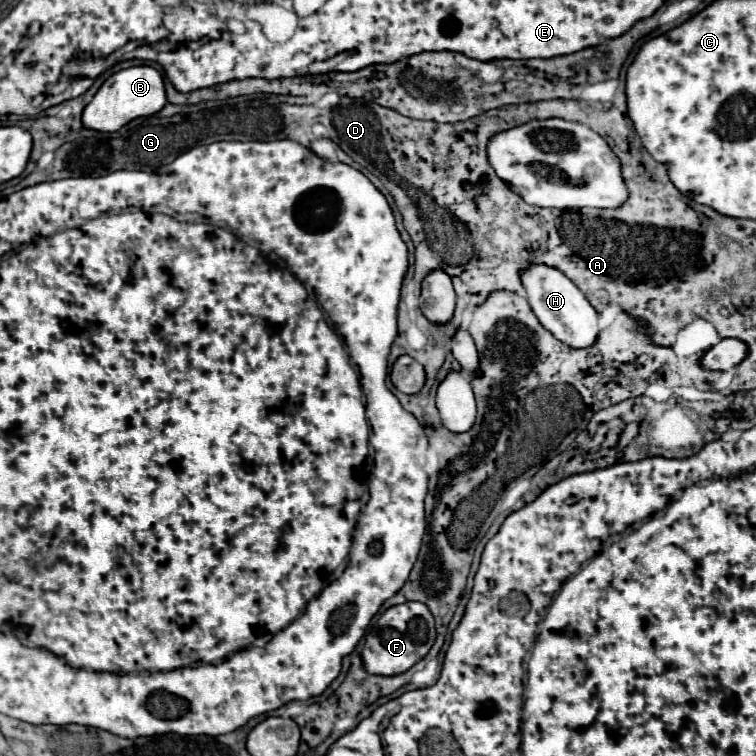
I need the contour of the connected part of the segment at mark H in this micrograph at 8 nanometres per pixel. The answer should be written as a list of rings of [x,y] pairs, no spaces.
[[[529,267],[525,275],[521,275],[527,301],[537,315],[539,323],[551,331],[559,341],[573,349],[585,349],[591,347],[599,335],[599,321],[597,311],[591,307],[591,303],[585,299],[585,295],[577,289],[573,281],[569,281],[559,269],[553,267]]]

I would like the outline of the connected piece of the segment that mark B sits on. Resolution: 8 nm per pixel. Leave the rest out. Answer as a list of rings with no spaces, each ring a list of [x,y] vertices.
[[[149,65],[127,67],[127,69],[111,75],[99,87],[95,97],[83,111],[83,125],[87,129],[95,129],[95,131],[117,131],[131,119],[153,115],[153,113],[161,111],[165,103],[167,103],[167,97],[165,97],[163,77],[157,69],[153,69]]]

